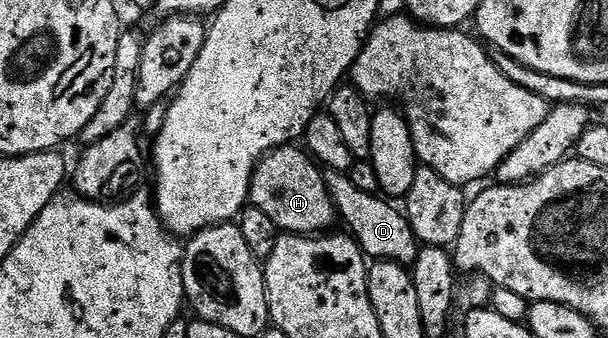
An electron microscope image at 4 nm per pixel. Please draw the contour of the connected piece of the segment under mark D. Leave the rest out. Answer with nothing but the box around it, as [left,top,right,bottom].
[324,170,419,265]

